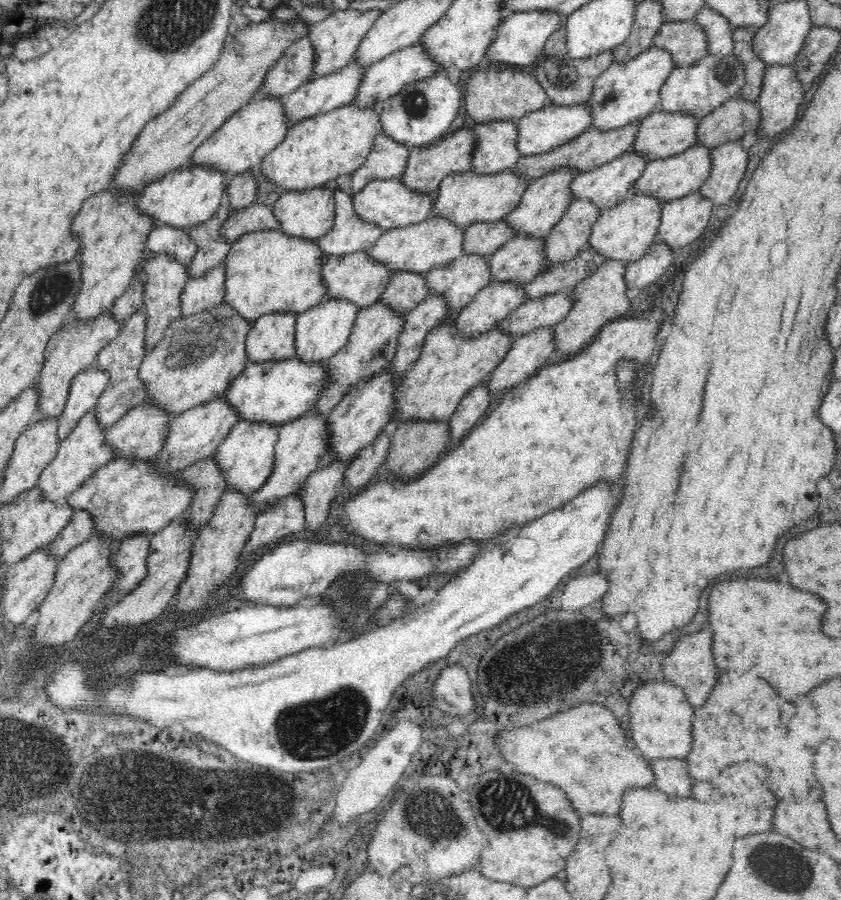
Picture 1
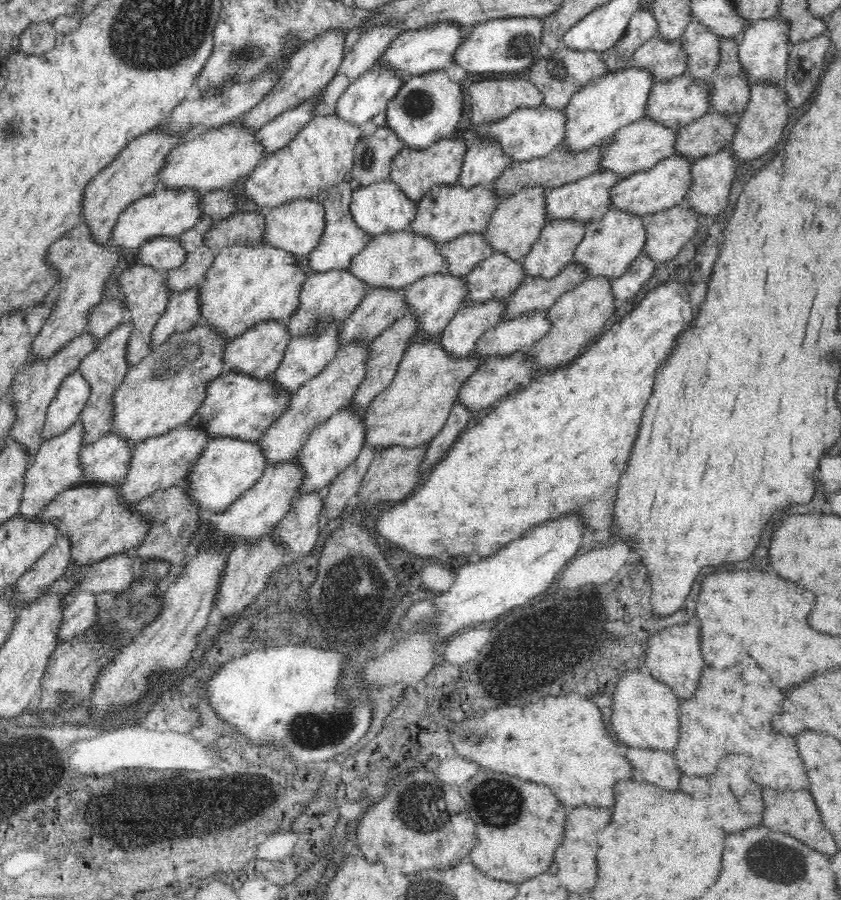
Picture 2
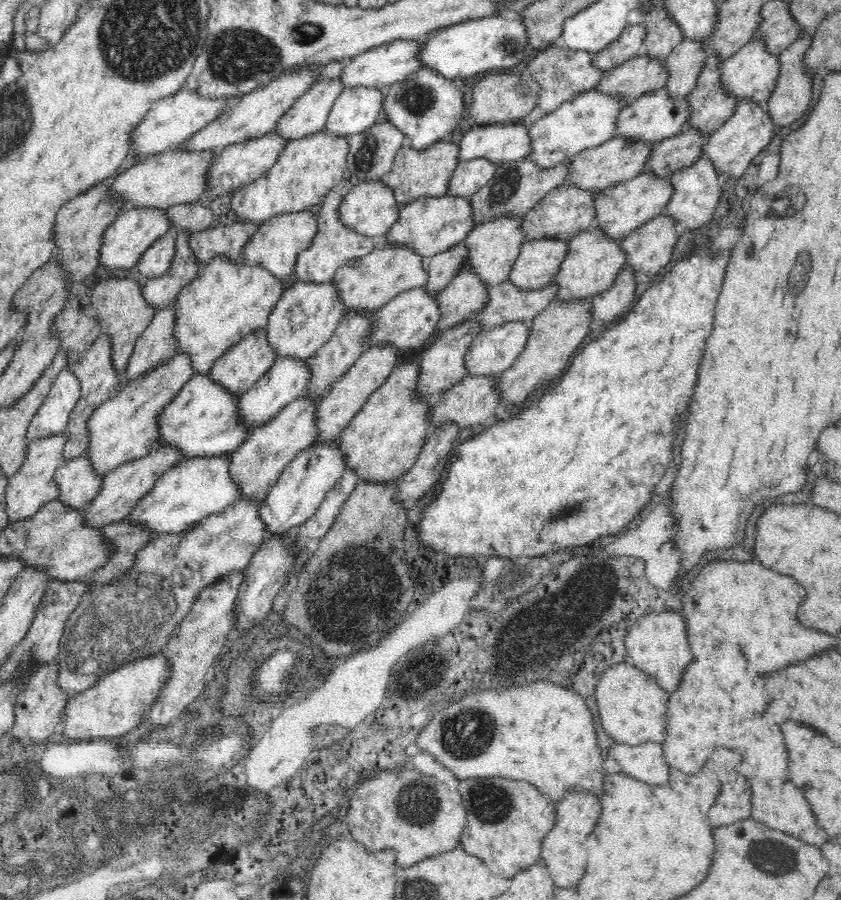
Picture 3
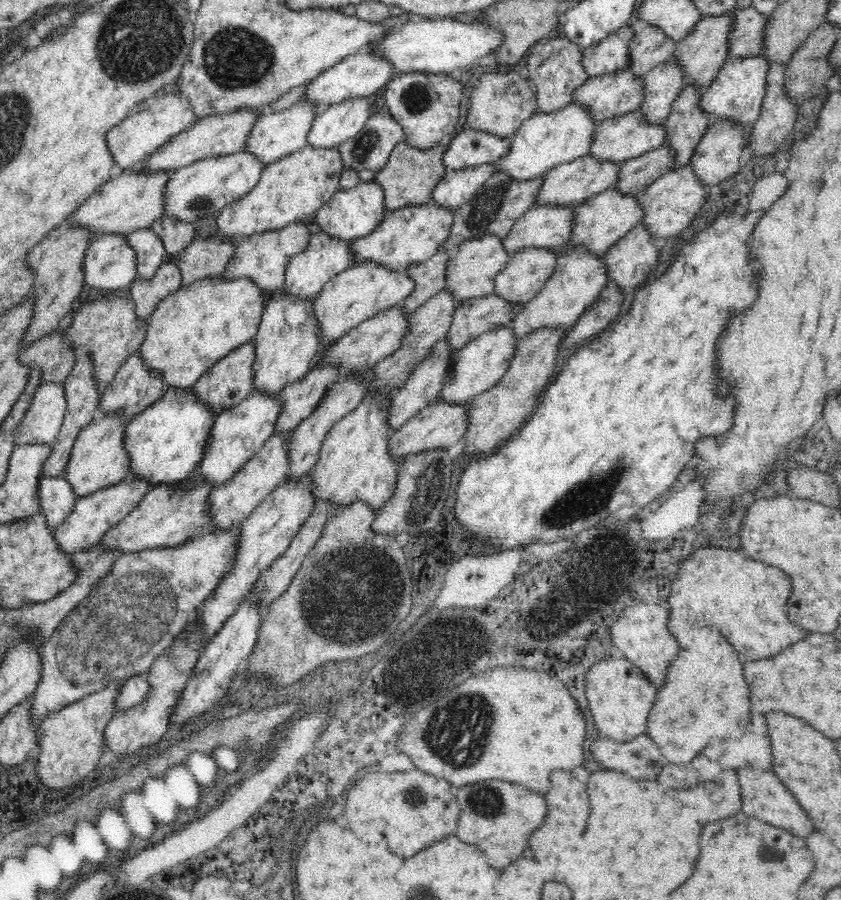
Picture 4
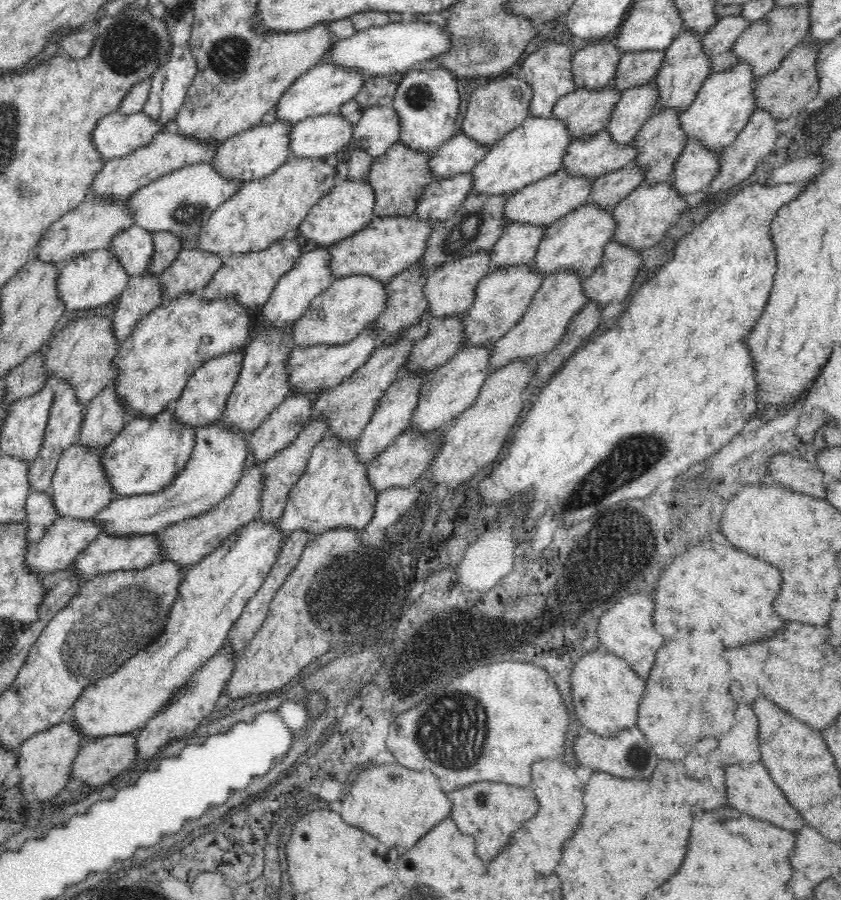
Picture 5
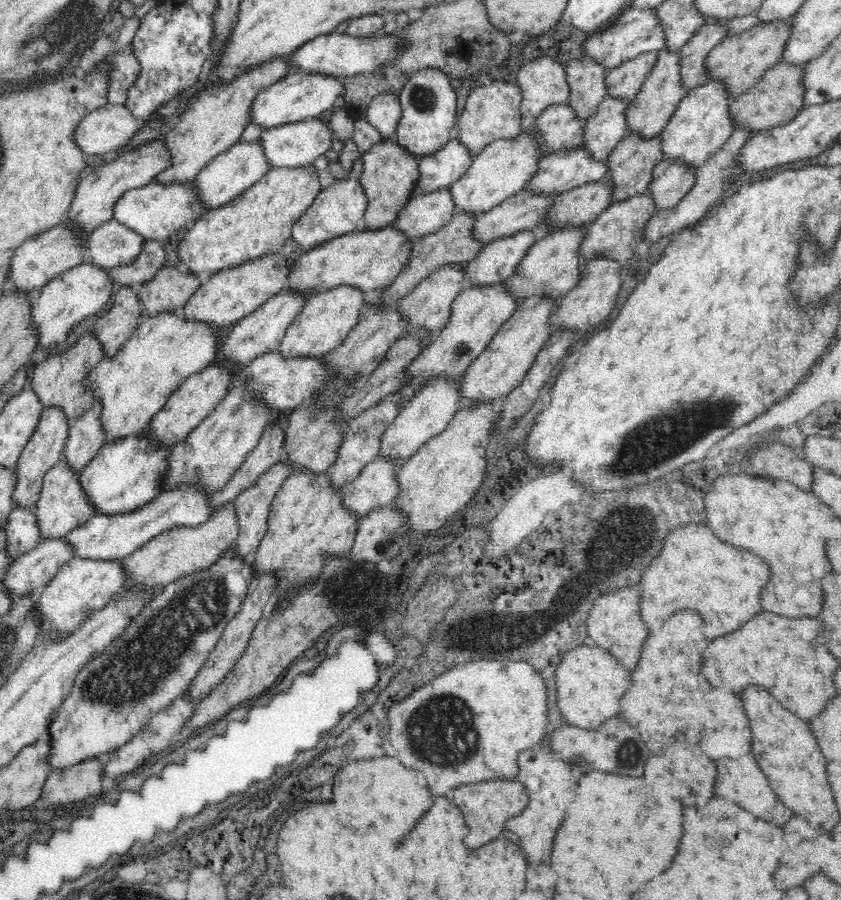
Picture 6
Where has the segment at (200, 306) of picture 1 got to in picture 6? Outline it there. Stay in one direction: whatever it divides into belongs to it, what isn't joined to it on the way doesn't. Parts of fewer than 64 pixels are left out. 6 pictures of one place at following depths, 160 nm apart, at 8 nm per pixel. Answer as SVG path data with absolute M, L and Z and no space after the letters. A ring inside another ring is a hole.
M95 402L70 424L63 462L76 473L81 474L96 457L97 451L106 444L106 434L101 427L101 411L101 403Z

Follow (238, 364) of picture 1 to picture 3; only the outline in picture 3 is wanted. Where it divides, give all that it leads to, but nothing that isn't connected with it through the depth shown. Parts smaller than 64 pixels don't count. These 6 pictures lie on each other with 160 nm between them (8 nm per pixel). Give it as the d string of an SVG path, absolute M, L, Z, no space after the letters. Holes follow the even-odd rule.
M174 354L134 382L118 387L116 396L104 400L88 419L89 449L86 459L93 464L98 475L107 475L129 461L143 459L158 446L157 417L161 410L177 396L180 389L196 375L188 354Z

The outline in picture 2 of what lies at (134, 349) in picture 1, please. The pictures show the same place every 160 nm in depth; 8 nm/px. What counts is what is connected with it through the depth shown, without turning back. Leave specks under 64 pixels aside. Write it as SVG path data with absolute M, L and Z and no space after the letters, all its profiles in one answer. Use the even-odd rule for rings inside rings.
M127 318L122 324L112 329L112 332L109 332L108 336L100 340L94 352L88 353L81 360L79 371L88 381L91 390L88 402L79 416L79 420L85 431L84 437L82 438L82 444L84 445L96 443L100 438L107 436L108 433L114 430L113 393L122 384L130 367L126 359L126 348L132 331L133 323Z

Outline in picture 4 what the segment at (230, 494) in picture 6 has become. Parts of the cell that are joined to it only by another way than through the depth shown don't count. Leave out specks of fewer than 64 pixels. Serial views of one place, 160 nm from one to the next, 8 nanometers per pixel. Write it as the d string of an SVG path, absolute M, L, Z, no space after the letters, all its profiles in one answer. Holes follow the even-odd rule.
M317 360L302 379L287 384L281 392L282 410L277 417L274 434L288 435L293 432L316 410L327 390L338 382L341 375L336 366L319 366Z

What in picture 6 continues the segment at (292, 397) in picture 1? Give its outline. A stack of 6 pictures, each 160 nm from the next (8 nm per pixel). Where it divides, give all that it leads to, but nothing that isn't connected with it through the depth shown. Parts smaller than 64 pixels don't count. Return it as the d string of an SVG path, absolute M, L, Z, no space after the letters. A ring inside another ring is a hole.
M143 432L119 442L106 442L80 475L81 486L84 487L86 499L94 506L94 513L127 514L157 499L157 485L168 465L169 456L172 456L171 448L148 443Z

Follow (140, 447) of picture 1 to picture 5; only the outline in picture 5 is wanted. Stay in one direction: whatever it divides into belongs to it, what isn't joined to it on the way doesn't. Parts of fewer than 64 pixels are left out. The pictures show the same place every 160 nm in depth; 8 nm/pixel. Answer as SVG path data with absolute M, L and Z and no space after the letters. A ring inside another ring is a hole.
M32 490L26 502L27 520L27 541L37 543L44 533L54 524L59 517L54 510L53 501L49 492L37 492Z

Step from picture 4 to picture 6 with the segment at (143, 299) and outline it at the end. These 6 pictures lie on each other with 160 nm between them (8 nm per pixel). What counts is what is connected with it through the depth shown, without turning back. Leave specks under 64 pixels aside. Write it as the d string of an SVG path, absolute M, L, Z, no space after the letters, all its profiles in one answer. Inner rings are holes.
M132 285L118 286L112 296L112 307L95 322L92 334L101 342L105 357L114 356L144 318L136 290Z

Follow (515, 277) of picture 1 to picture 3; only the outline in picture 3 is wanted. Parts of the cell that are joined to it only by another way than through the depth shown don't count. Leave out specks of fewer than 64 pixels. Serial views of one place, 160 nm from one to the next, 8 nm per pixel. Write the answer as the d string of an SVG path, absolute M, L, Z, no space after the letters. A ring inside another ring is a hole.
M466 267L437 296L440 303L438 330L447 330L473 318L489 300L489 287Z

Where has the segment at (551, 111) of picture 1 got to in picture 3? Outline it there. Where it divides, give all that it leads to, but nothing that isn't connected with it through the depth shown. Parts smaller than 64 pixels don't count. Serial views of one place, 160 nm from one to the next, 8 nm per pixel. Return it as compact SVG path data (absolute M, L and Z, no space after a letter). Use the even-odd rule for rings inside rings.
M523 119L510 124L472 125L458 146L459 160L481 158L498 165L514 163L529 156L529 129Z

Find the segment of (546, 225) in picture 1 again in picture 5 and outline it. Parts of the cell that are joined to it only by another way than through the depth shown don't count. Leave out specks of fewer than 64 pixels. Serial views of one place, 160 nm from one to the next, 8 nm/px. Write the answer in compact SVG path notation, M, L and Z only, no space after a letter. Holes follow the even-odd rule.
M479 251L475 255L466 256L460 260L451 260L448 263L441 263L428 276L423 291L426 302L429 304L429 314L434 319L442 316L454 316L460 312L466 312L473 305L476 296L476 287L481 278L484 278L493 268L490 265L490 253Z

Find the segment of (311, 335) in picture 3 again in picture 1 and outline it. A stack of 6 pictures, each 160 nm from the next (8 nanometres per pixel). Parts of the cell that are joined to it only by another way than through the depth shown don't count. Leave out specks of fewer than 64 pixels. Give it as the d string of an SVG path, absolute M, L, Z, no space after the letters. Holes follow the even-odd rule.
M361 251L349 255L330 255L327 256L321 268L322 282L325 283L326 294L324 300L346 299L356 304L360 309L367 307L368 304L379 302L381 293L388 286L394 271L381 263L373 262L369 258L369 252Z

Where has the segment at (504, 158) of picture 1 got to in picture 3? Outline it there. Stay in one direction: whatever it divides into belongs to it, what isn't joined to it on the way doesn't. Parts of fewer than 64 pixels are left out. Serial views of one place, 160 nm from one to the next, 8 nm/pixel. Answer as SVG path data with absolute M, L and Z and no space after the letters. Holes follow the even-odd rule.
M474 158L459 160L449 180L448 195L471 197L495 175L498 164L491 160Z

